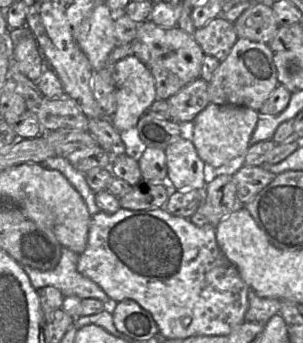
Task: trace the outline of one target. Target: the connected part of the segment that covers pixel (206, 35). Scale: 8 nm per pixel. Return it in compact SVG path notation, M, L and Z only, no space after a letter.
M221 16L197 28L193 38L205 54L212 55L219 61L227 57L238 39L233 23Z

